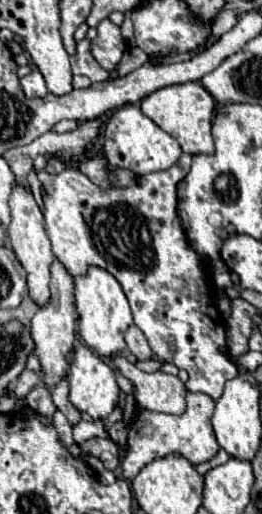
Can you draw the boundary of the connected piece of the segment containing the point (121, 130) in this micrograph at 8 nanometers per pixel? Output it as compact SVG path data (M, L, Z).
M125 104L125 106L113 110L109 122L105 124L103 152L111 166L125 168L125 170L131 170L141 176L141 174L149 174L149 172L167 170L169 166L173 166L181 156L181 146L173 136L169 136L153 120L149 120L141 112L139 104Z

